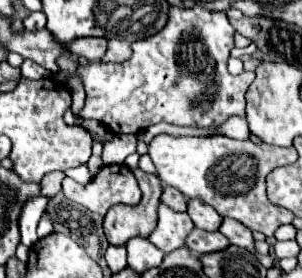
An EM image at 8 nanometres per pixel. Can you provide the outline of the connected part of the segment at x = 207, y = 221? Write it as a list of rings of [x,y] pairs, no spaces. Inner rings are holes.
[[[191,199],[187,203],[187,213],[193,219],[195,227],[205,229],[205,231],[217,231],[223,221],[221,215],[213,207],[207,207],[207,203],[203,203],[199,199]]]

